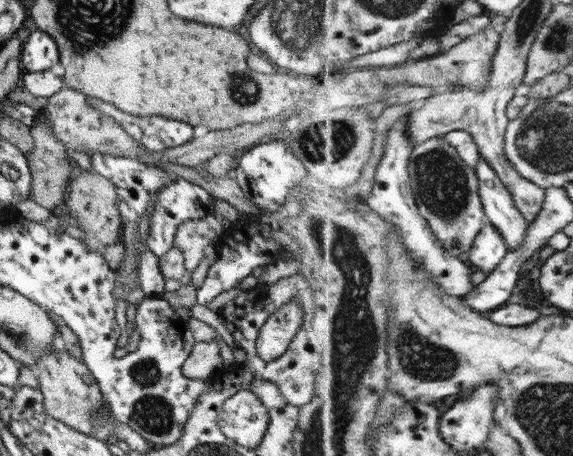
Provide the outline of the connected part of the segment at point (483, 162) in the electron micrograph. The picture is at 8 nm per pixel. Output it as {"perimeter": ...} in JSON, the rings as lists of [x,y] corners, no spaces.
{"perimeter":[[[481,157],[475,168],[480,181],[479,194],[491,224],[503,235],[511,251],[525,245],[531,224],[517,208],[510,190],[485,158]]]}

